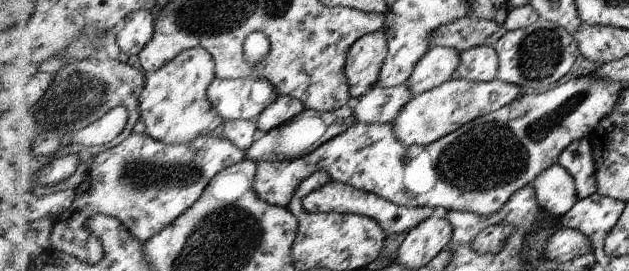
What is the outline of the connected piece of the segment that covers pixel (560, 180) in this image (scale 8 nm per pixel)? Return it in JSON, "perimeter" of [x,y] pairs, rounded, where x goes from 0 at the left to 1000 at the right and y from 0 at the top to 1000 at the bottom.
{"perimeter":[[[889,601],[866,624],[849,672],[852,738],[870,786],[901,786],[921,734],[916,723],[914,657]]]}

